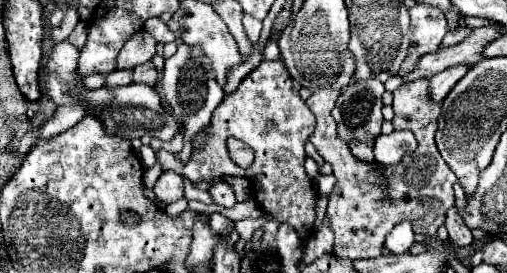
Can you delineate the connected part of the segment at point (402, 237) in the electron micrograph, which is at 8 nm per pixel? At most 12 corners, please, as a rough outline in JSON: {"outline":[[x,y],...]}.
{"outline":[[410,222],[398,224],[384,246],[392,254],[404,254],[414,244]]}

